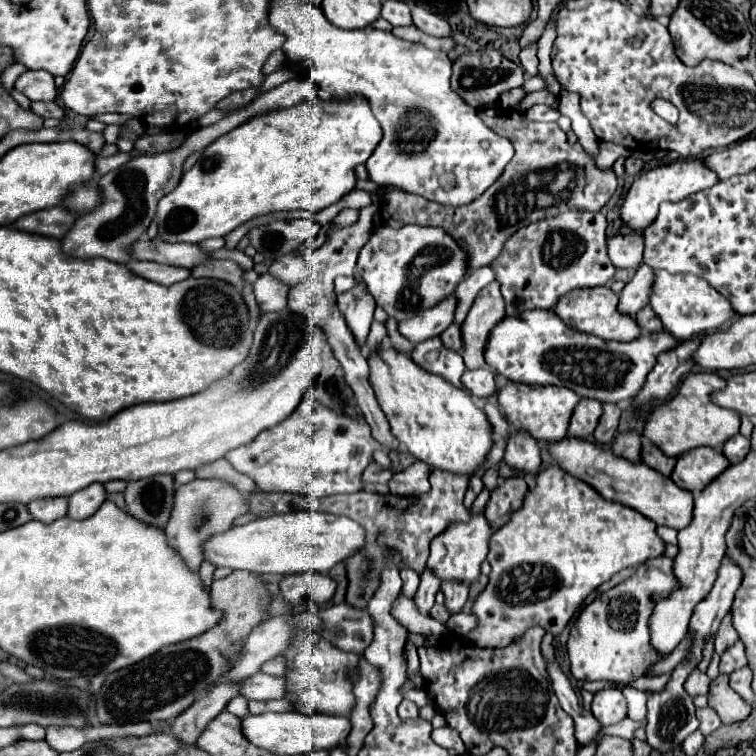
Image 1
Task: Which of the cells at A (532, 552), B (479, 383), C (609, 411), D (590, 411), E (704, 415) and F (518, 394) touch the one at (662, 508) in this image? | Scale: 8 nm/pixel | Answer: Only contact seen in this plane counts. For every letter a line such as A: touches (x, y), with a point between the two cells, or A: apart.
A: touches (604, 496)
B: apart
C: touches (598, 444)
D: touches (578, 436)
E: apart
F: touches (557, 441)

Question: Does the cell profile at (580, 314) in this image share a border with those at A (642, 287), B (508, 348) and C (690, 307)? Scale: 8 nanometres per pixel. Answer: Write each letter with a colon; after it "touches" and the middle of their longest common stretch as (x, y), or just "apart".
A: touches (619, 311)
B: touches (590, 333)
C: apart

